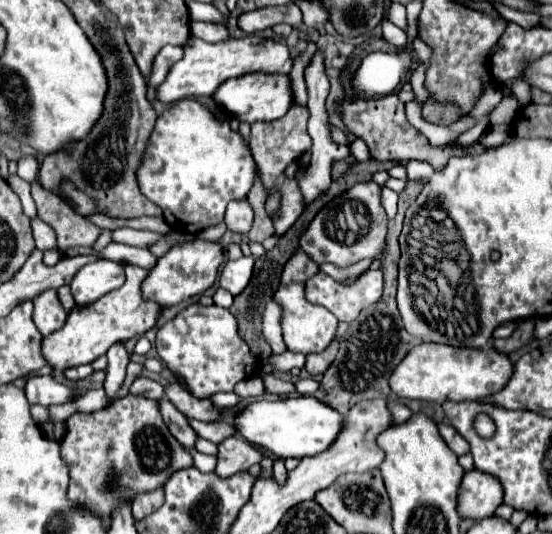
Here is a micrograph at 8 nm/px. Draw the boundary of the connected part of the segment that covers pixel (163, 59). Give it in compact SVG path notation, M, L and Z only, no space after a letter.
M164 46L164 48L158 52L156 60L154 60L152 76L150 76L148 84L150 84L150 86L158 86L158 84L162 84L162 82L166 80L168 72L170 72L172 64L178 62L182 56L184 56L184 50L182 50L182 48L178 48L178 46Z

